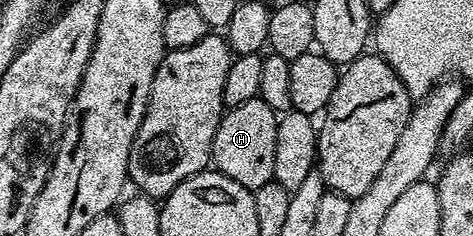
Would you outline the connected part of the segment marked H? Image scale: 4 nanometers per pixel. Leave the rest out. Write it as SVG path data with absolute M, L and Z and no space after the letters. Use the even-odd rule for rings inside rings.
M259 98L229 108L222 115L213 139L211 160L216 171L250 190L270 183L275 170L275 134L278 119L278 113Z

